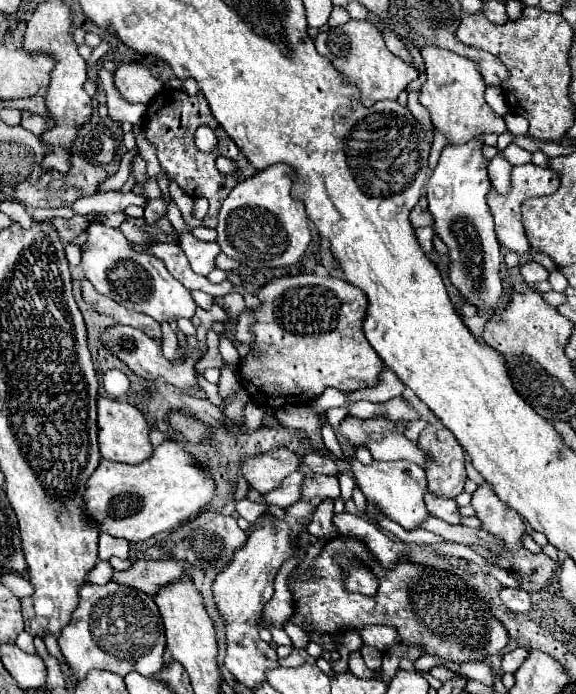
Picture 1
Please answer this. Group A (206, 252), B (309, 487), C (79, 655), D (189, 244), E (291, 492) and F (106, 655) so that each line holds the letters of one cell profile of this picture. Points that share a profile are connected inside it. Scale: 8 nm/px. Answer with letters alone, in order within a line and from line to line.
A D
B
C F
E

